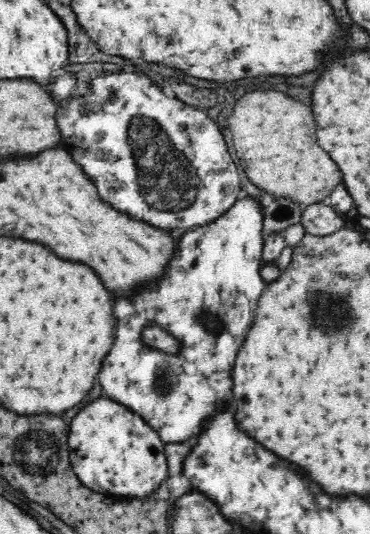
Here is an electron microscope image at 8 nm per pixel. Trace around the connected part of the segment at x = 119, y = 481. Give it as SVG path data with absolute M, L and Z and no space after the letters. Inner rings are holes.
M109 396L97 397L87 403L69 423L68 458L77 477L85 486L99 493L127 497L148 496L163 480L168 477L168 466L164 449L166 443L157 431L127 406L111 401Z

